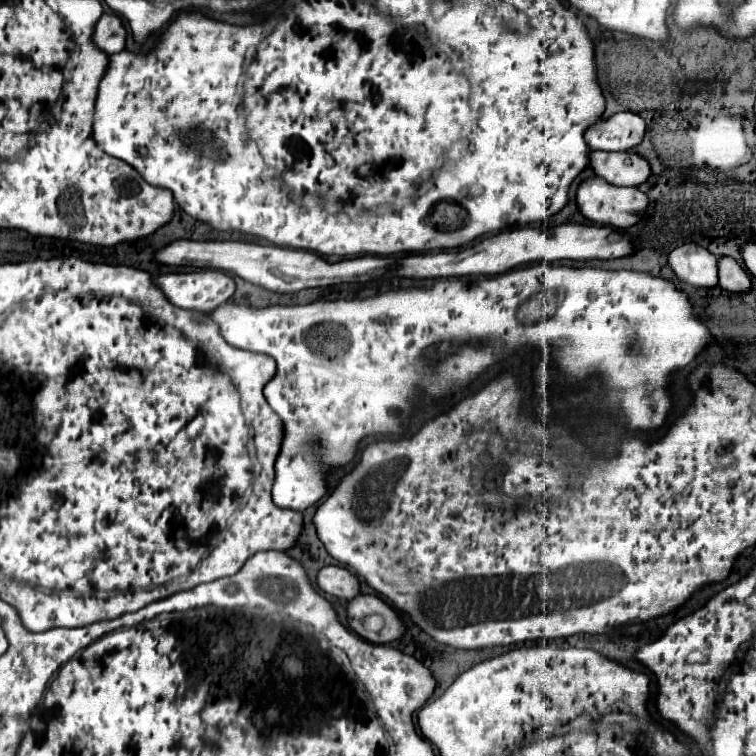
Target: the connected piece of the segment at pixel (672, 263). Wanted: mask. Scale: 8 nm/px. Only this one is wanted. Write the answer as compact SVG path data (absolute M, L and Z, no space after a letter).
M685 243L669 253L669 267L679 281L685 281L695 287L715 287L717 271L715 271L715 255L707 249Z

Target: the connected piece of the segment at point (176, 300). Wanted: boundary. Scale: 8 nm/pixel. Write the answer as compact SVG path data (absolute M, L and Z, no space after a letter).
M221 271L167 273L155 277L153 283L175 307L201 313L211 313L235 291L233 279Z

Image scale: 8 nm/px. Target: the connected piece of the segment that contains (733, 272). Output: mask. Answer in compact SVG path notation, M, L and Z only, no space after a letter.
M719 257L717 259L717 269L719 269L719 287L723 287L727 291L733 291L733 293L749 291L751 281L735 259Z

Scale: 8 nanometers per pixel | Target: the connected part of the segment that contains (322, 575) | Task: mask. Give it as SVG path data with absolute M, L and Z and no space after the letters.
M327 565L317 573L317 585L325 593L339 599L353 599L359 595L359 581L347 569L337 565Z

